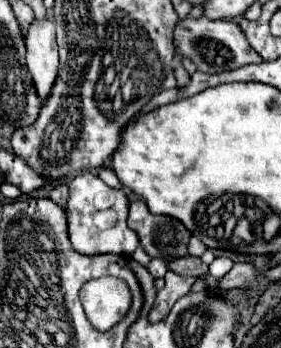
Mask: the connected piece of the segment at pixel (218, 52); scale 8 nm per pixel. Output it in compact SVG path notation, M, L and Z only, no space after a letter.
M205 16L197 18L197 20L185 18L185 20L177 22L173 38L175 38L177 50L183 56L187 56L189 60L193 60L197 64L197 68L207 74L223 74L223 72L229 72L229 70L235 70L235 68L241 68L247 64L263 62L263 58L247 42L239 24L235 24L231 20L209 22Z

